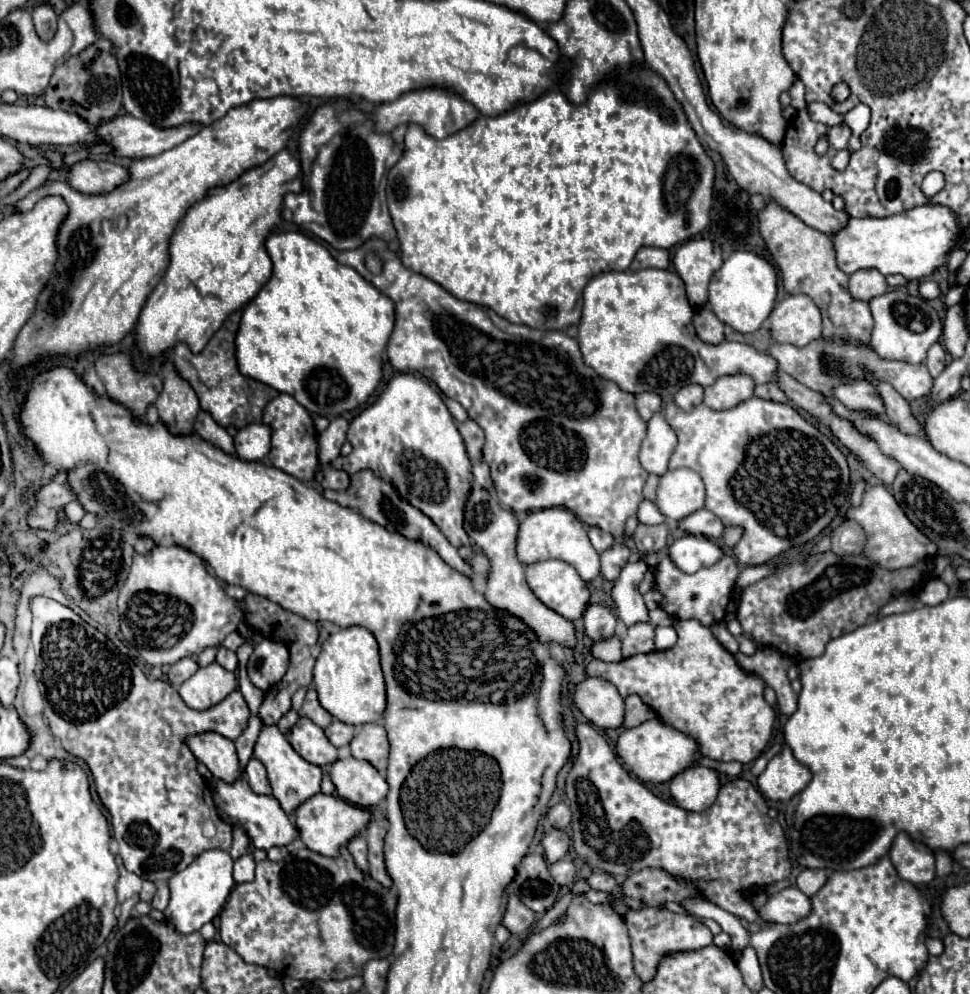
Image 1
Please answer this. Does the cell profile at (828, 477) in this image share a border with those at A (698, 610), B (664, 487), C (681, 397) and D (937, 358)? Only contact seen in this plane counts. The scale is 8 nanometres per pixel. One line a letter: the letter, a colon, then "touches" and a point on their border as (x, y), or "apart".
A: touches (737, 561)
B: touches (699, 476)
C: touches (683, 409)
D: apart

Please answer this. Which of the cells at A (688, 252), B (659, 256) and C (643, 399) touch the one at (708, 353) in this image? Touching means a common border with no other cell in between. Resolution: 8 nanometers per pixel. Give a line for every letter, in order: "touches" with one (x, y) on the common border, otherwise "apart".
A: touches (684, 287)
B: touches (648, 267)
C: touches (652, 393)

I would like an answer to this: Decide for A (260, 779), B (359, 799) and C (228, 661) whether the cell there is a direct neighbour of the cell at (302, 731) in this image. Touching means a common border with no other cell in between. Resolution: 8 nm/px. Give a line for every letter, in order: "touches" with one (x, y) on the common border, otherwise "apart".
A: apart
B: touches (333, 763)
C: apart

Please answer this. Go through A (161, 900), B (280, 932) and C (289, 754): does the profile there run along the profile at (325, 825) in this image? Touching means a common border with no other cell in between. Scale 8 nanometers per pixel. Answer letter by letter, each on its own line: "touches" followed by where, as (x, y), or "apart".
A: apart
B: touches (324, 854)
C: touches (303, 801)

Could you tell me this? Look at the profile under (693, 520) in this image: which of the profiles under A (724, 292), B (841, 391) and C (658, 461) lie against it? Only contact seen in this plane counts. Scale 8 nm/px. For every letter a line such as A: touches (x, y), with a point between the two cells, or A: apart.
A: apart
B: apart
C: apart

